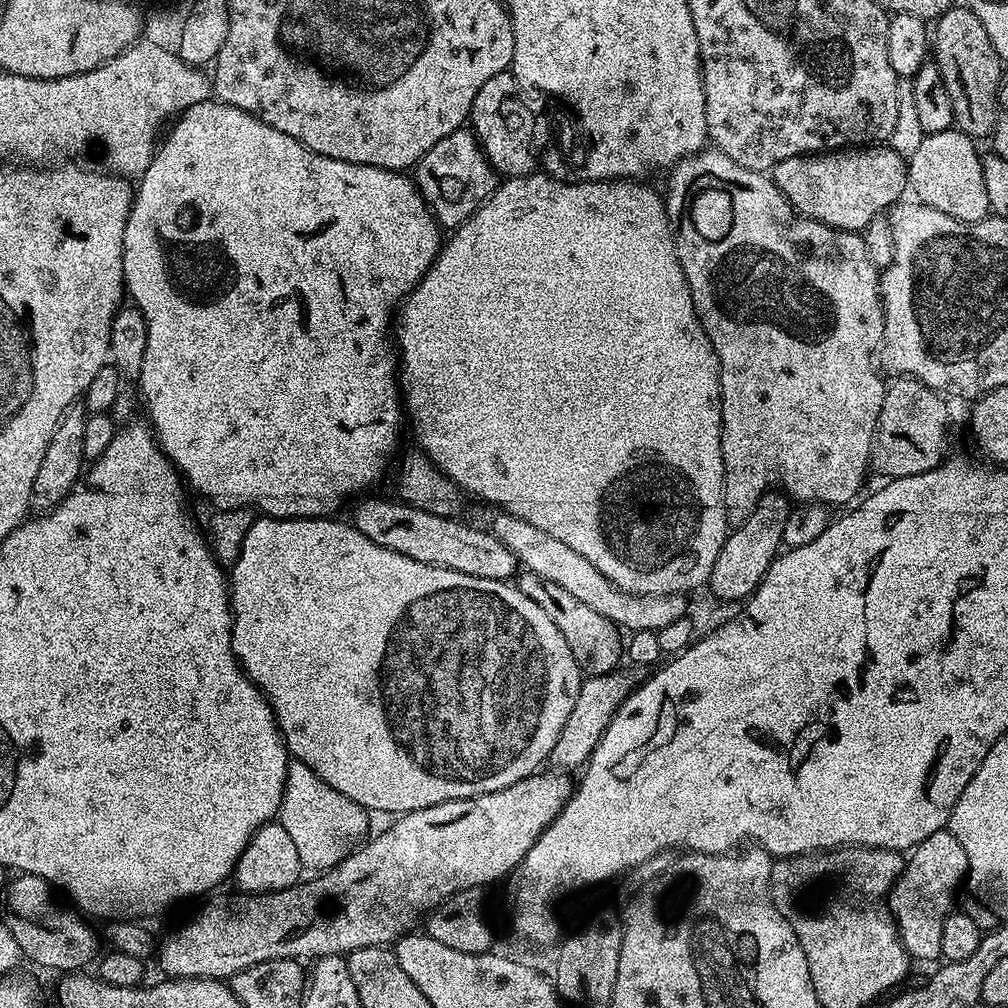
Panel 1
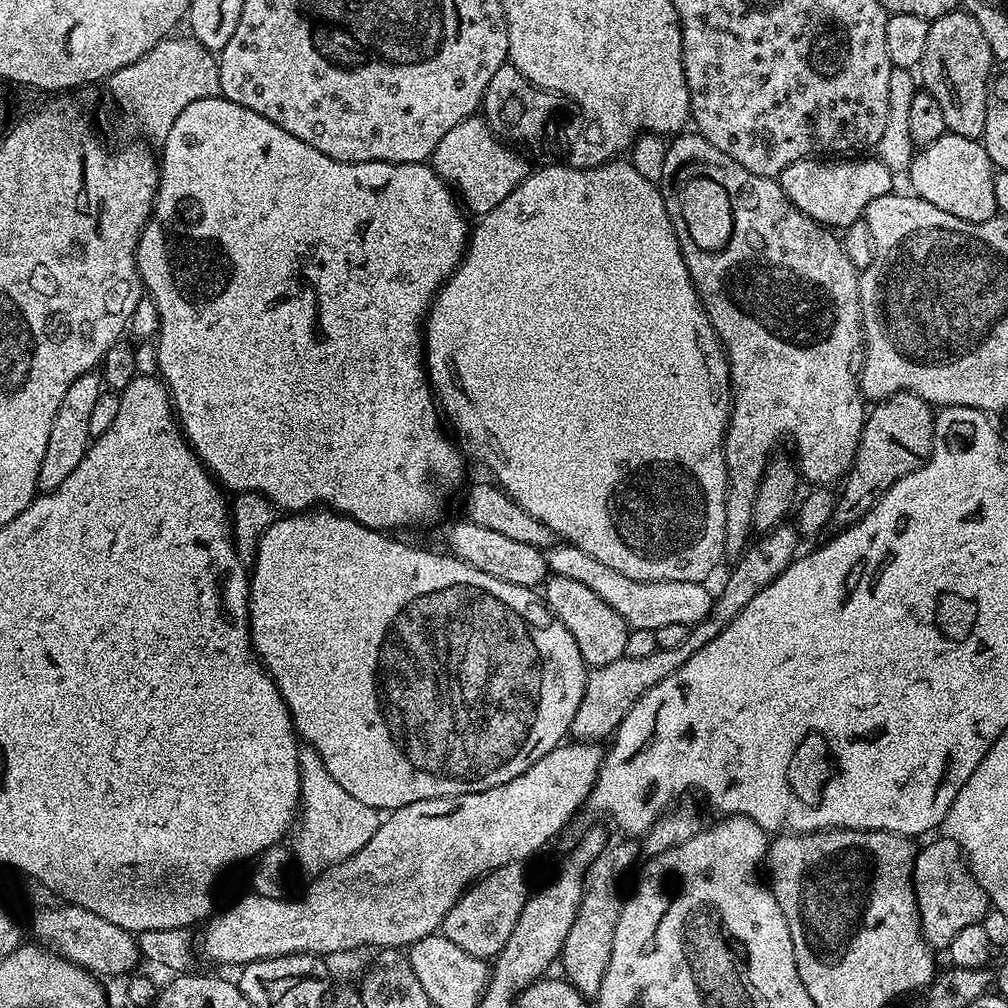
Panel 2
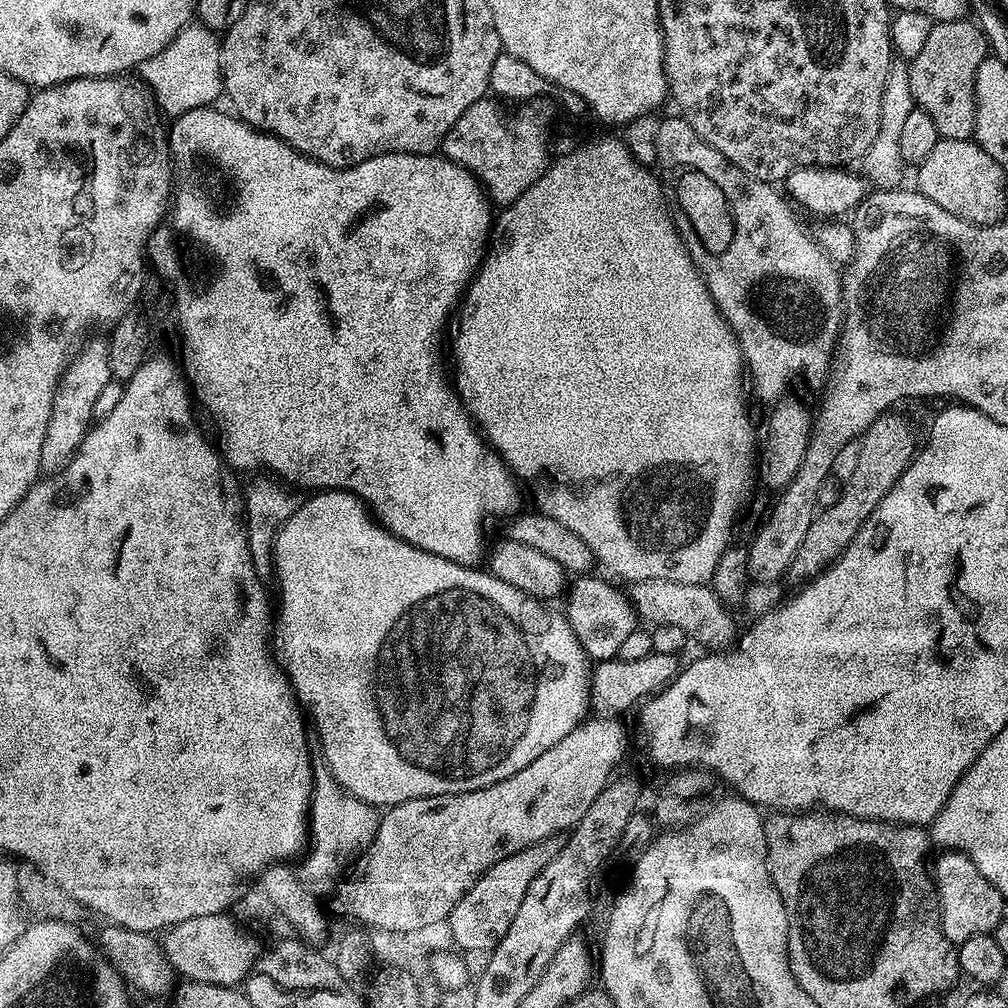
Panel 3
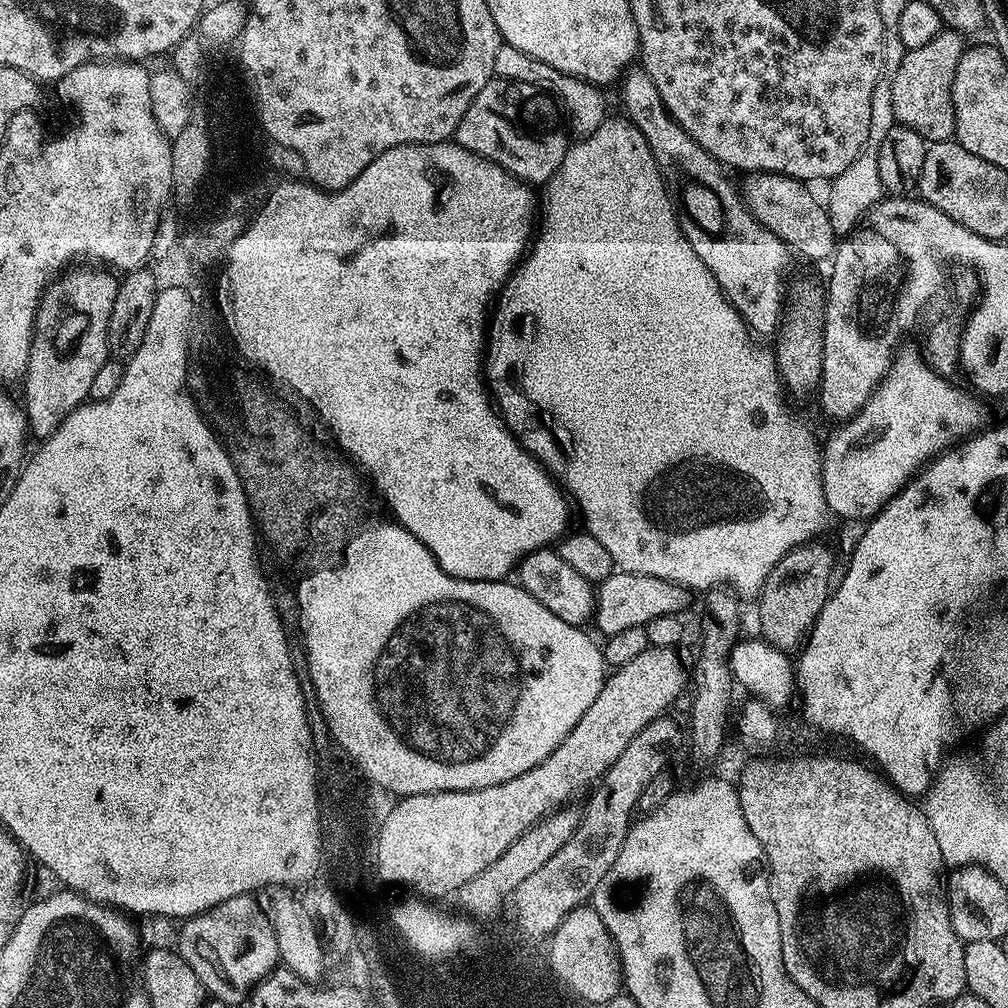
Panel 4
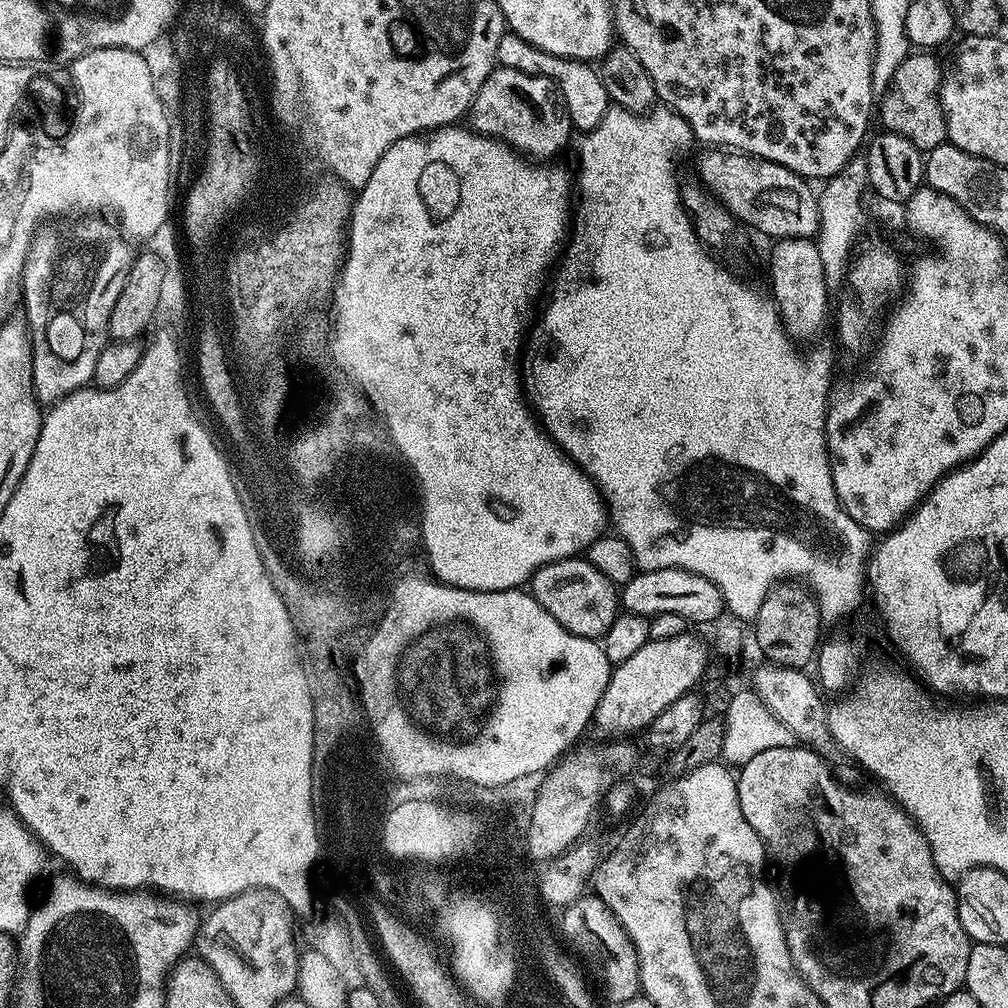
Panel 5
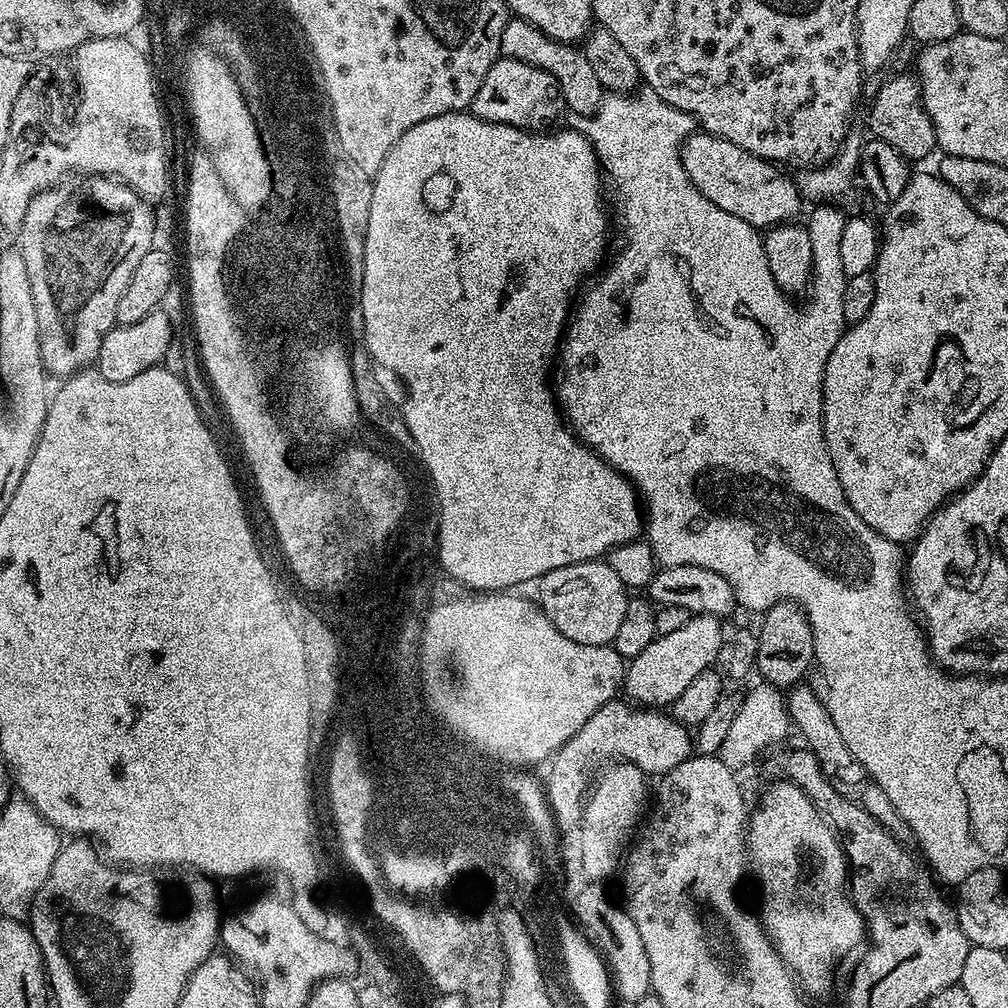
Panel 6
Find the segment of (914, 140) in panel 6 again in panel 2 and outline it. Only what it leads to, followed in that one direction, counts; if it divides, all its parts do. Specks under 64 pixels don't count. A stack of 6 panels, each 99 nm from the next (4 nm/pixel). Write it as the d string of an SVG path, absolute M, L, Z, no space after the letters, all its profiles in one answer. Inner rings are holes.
M960 11L947 12L929 23L926 54L922 54L918 80L923 91L929 92L934 98L948 132L962 138L980 140L986 126L988 78L994 67L992 41L985 25L983 28L971 11Z

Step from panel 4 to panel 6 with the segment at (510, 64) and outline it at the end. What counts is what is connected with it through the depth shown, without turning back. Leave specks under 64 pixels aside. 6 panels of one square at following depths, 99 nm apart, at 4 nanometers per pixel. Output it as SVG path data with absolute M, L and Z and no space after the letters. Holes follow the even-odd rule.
M519 18L509 19L508 25L502 30L502 38L500 39L500 56L503 58L514 58L526 62L535 68L546 70L560 85L560 98L572 112L577 112L580 118L587 118L595 112L596 107L600 104L602 95L602 85L598 74L594 70L594 66L590 66L590 62L586 58L586 54L575 43L565 42L563 40L555 40L550 38L542 30L538 30L538 26L534 26L530 22Z

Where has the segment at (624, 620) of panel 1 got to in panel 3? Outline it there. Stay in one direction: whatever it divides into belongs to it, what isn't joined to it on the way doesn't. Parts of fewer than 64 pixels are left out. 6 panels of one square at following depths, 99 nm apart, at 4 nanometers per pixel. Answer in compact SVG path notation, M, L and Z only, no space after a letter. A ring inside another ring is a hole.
M637 580L631 585L630 599L637 617L652 620L653 625L678 626L689 641L698 644L704 640L704 648L713 651L729 649L737 639L738 631L733 616L713 594L709 585L697 586L670 582L669 580Z

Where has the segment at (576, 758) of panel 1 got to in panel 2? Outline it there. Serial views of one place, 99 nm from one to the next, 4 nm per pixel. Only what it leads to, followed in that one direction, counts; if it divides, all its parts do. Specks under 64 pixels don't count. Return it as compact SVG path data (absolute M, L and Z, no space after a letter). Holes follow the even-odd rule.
M624 656L621 660L610 662L601 668L592 668L588 673L588 681L584 684L582 702L578 702L578 714L574 714L574 722L570 736L576 742L604 742L620 727L626 714L649 692L648 660Z

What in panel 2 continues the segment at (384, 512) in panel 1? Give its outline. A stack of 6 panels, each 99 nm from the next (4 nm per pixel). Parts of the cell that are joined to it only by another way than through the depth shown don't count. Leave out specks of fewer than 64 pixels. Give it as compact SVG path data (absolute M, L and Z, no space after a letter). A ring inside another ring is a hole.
M467 518L461 519L461 524L456 524L449 530L448 544L452 547L449 548L451 555L456 559L464 560L470 566L514 586L536 590L550 575L548 561L541 549L526 546L526 542L518 542L515 538L506 538L506 534L486 530L486 526L471 524Z

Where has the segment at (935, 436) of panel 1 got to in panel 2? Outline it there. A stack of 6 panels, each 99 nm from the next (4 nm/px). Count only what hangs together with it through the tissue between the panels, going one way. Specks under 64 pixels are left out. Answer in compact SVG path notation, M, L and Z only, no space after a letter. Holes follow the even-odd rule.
M899 392L889 396L887 400L881 400L876 408L867 413L864 421L864 429L860 435L860 441L856 447L856 457L852 460L852 466L848 469L848 475L842 481L842 487L834 500L834 513L840 526L857 524L868 511L876 505L876 501L884 495L894 482L898 482L906 474L910 474L915 468L924 465L929 454L932 453L932 425L934 423L934 408L927 400L915 396L913 392Z

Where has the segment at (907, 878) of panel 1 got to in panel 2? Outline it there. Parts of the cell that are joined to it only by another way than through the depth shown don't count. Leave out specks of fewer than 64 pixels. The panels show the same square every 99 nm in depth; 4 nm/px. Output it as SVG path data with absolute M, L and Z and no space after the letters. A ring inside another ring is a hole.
M947 834L941 836L941 840L929 839L927 841L929 844L917 851L916 865L912 867L912 882L920 905L924 934L928 937L929 944L936 950L947 949L954 942L954 938L958 938L961 930L966 930L966 926L981 923L990 911L988 895L984 893L980 883L972 875L965 857L960 851L960 844L954 842Z

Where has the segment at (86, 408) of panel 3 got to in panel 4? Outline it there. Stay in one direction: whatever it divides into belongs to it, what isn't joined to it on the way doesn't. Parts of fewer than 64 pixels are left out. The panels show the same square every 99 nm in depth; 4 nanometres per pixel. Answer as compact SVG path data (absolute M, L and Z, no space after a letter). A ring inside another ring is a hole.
M69 271L68 278L64 276L53 283L41 301L37 313L38 329L33 337L29 375L24 384L27 401L23 401L22 404L31 435L33 437L36 435L37 441L44 442L53 437L67 417L88 400L90 386L94 383L98 370L102 370L102 366L110 359L108 323L110 310L114 310L118 280L109 271L96 271L100 272Z

